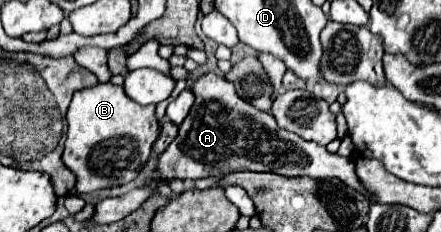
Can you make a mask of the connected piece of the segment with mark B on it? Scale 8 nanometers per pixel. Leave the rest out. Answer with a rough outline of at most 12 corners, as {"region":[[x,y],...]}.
{"region":[[121,85],[73,95],[63,163],[77,193],[137,177],[155,107]]}

